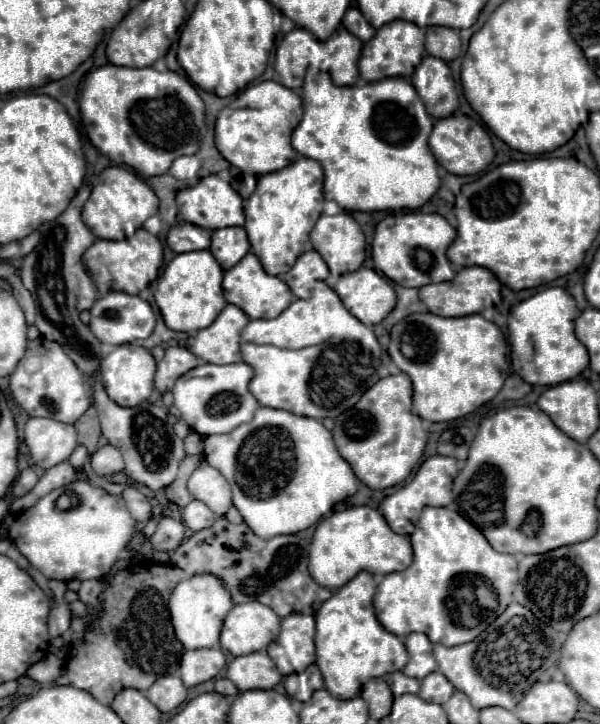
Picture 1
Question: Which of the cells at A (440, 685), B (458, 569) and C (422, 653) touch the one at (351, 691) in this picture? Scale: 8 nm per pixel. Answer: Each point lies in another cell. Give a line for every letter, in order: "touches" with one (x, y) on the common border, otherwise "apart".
A: apart
B: touches (378, 619)
C: touches (407, 653)

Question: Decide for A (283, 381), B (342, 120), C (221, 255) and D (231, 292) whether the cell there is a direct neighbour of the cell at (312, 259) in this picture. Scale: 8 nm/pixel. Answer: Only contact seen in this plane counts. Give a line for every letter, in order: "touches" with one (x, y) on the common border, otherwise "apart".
A: touches (311, 289)
B: apart
C: apart
D: touches (288, 286)

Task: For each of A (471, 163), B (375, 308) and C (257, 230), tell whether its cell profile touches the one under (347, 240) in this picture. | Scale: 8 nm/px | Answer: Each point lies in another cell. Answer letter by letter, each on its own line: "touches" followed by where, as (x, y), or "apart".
A: apart
B: touches (348, 272)
C: touches (312, 230)

